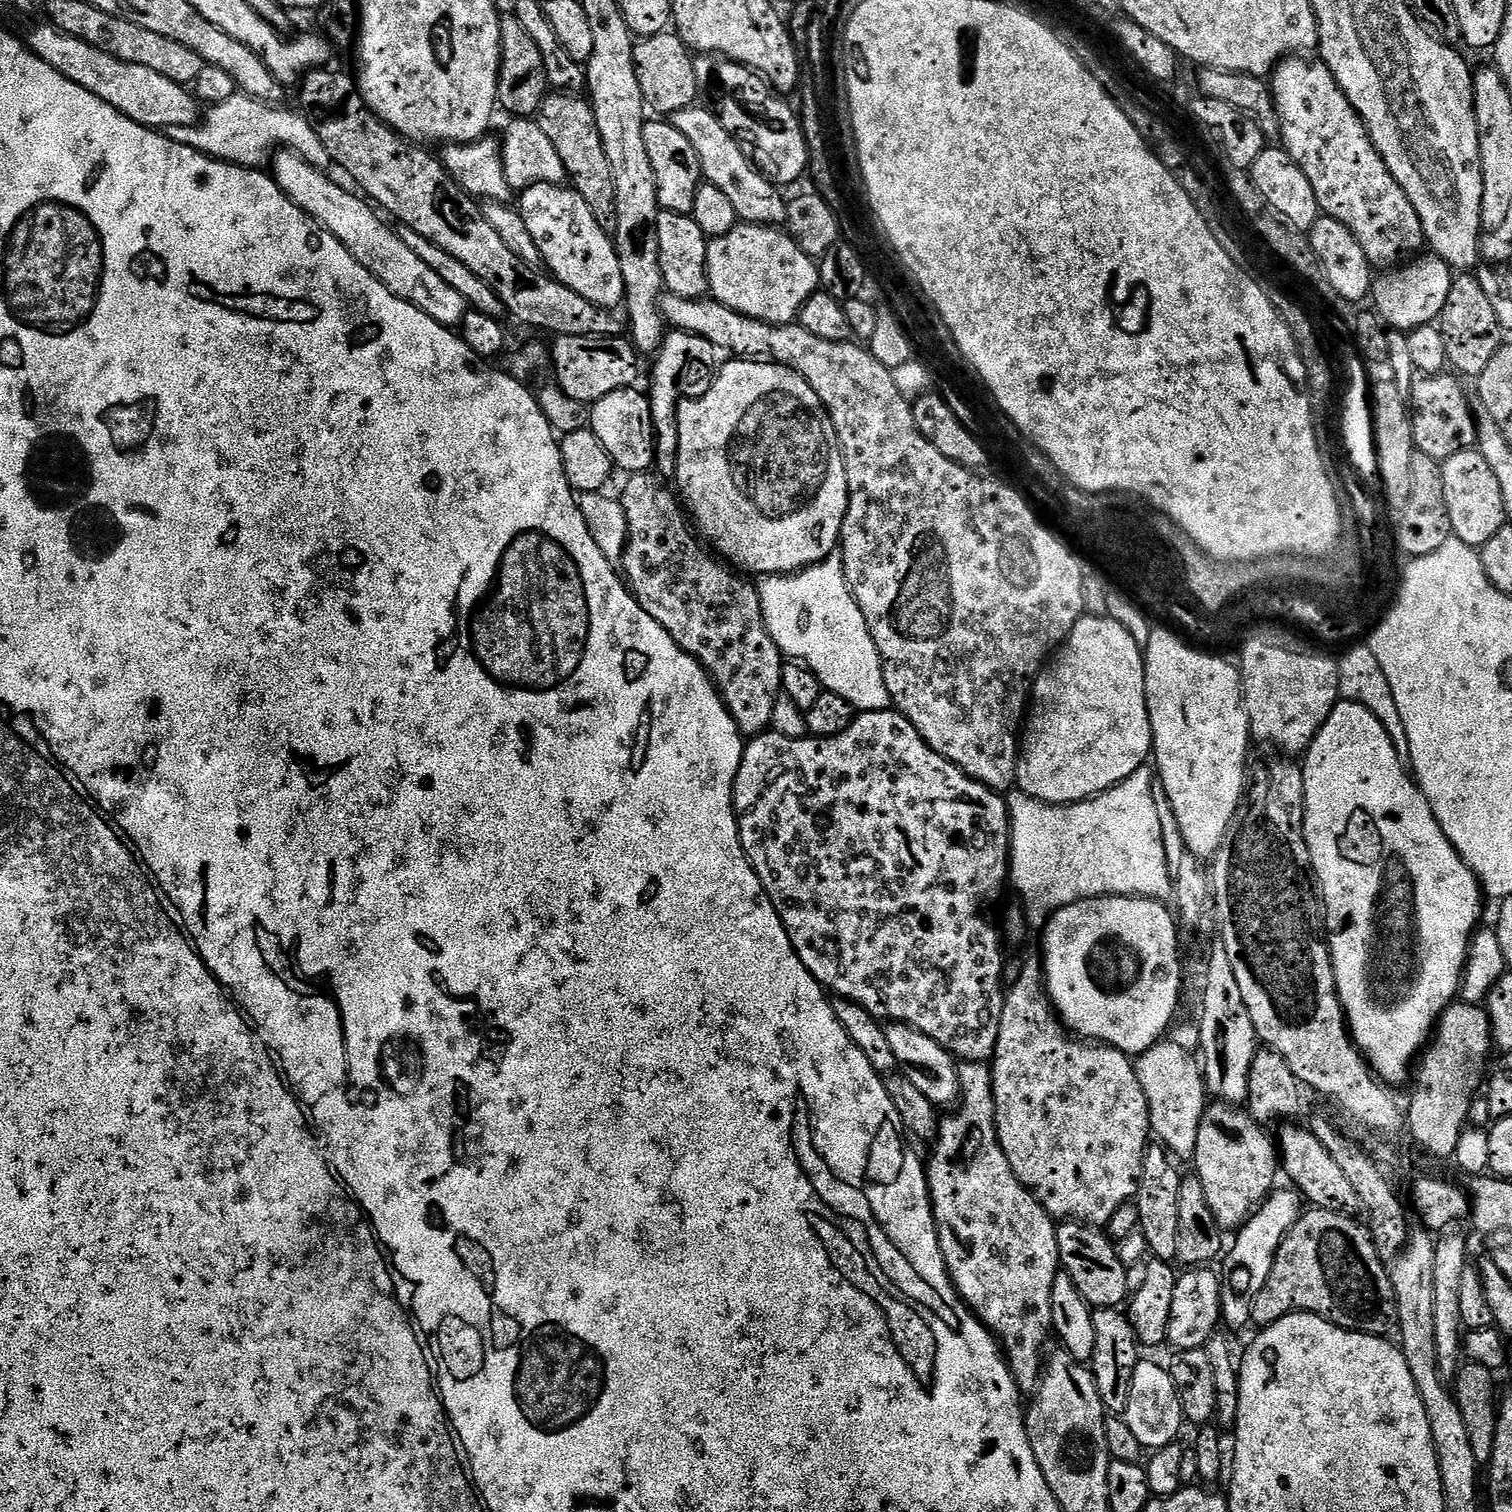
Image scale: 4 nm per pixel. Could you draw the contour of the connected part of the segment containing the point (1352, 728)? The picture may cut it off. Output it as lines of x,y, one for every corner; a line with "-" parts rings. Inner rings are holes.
1341,699
1336,709
1330,714
1330,718
1326,718
1326,722
1312,740
1312,745
1308,747
1303,757
1302,767
1304,770
1304,837
1312,859
1318,896
1322,901
1322,920
1326,925
1328,952
1332,955
1334,982
1340,1006
1348,1022
1352,1040
1364,1055
1364,1059
1368,1061
1369,1068
1385,1085
1400,1084
1404,1079
1405,1081
1409,1079
1414,1068
1414,1061
1429,1043
1434,1032
1434,1025
1439,1021
1441,1013
1457,999
1461,991
1461,976
1464,975
1470,937
1480,924
1478,923
1480,900
1482,901
1480,882
1468,869
1468,864
1454,850
1442,826
1438,826
1438,818
1434,818
1430,802
1420,792
1420,785
1411,775
1402,770
1390,734
1366,706

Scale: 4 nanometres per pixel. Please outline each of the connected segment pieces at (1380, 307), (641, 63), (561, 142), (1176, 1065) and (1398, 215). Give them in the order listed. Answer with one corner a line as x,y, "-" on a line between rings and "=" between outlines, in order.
1424,255
1411,259
1406,265
1381,273
1372,283
1370,300
1374,302
1373,309
1381,321
1395,331
1409,332
1418,326
1435,323
1450,294
1453,269
1438,255
=
675,31
645,36
634,43
634,74
638,74
638,86
642,86
642,98
653,113
670,118
678,110
691,108
697,103
700,80
696,77
693,53
685,46
=
552,90
544,97
534,119
542,134
550,138
554,150
558,150
558,158
562,158
570,187
582,194
586,206
590,206
590,214
594,214
594,222
598,222
598,226
602,226
605,232
615,233
614,174
610,170
610,158
606,158
606,146
602,146
602,134
598,134
591,103
583,95
568,90
=
1162,1040
1141,1053
1135,1063
1139,1082
1146,1094
1153,1135
1162,1140
1161,1145
1167,1151
1188,1161
1195,1155
1198,1128
1208,1105
1203,1069
1193,1056
1184,1047
=
1293,54
1281,59
1272,69
1270,87
1280,119
1279,143
1290,154
1290,158
1294,158
1302,174
1306,174
1310,186
1314,186
1314,198
1318,198
1321,213
1330,218
1338,218
1338,222
1342,222
1342,226
1346,226
1346,230
1358,238
1373,269
1388,270
1415,257
1421,251
1419,248
1423,249
1426,244
1418,210
1414,210
1410,198
1406,198
1406,190
1398,186
1394,174
1390,174
1362,118
1354,106
1350,106
1350,98
1346,98
1346,94
1339,88
1334,74
1319,59
1308,61
1303,55

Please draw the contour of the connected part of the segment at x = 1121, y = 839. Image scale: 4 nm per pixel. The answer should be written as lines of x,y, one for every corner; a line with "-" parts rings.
1148,766
1139,768
1121,784
1107,788
1105,792
1093,796
1090,800
1081,800
1079,804
1043,804
1041,800
1027,796
1022,791
1013,791
1007,797
1010,821
1010,880
1011,883
1016,883
1016,888
1020,891
1021,898
1024,899
1022,901
1023,907
1029,913
1044,912
1043,914
1051,914
1058,911
1059,908
1065,908
1074,902
1089,900
1095,896
1144,896
1148,900
1171,901
1174,896
1174,876
1170,871
1170,860
1168,864
1168,848
1164,845
1164,824
1160,821
1160,808
1156,805
1156,796
1158,800
1158,792
1154,787
1154,772

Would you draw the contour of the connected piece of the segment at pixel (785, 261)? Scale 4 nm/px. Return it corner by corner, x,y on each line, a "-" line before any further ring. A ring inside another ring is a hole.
737,223
730,234
709,239
708,242
708,287
711,299
725,304
743,316
761,320
767,324
791,324
797,319
810,294
818,290
820,283
820,269
817,261
807,256
800,247
793,242
787,231
776,226
763,224

